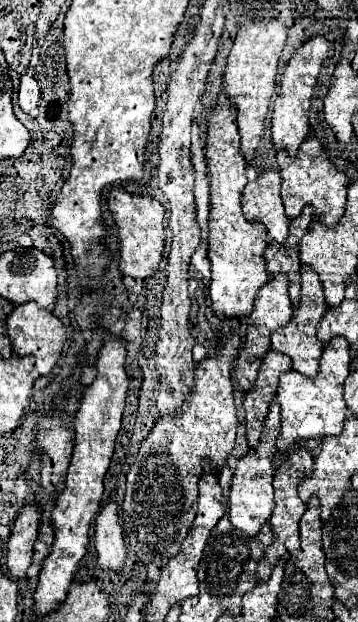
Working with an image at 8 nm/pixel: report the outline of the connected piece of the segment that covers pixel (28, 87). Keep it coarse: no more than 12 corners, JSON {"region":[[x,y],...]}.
{"region":[[20,76],[20,108],[30,112],[40,102],[40,86],[32,76]]}

